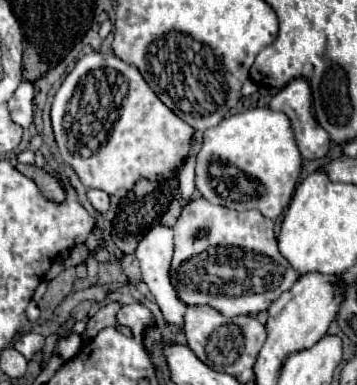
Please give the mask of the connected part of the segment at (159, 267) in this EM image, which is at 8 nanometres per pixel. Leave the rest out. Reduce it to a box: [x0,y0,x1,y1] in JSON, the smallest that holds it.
[135,222,187,326]

